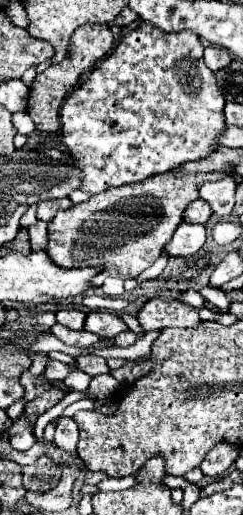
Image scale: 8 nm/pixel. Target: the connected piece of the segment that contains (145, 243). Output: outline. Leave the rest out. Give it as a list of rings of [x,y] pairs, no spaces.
[[[176,169],[144,179],[142,183],[110,187],[68,211],[58,211],[48,227],[46,251],[64,269],[102,265],[104,271],[94,277],[96,287],[106,277],[134,279],[160,257],[178,223],[182,223],[184,209],[198,199],[198,187],[206,179],[216,179],[216,175],[181,175]]]

